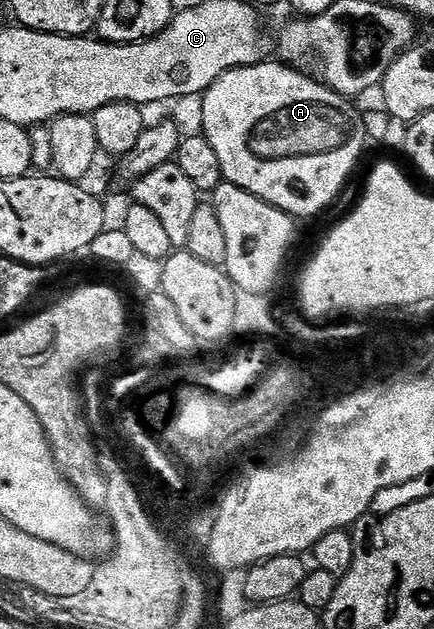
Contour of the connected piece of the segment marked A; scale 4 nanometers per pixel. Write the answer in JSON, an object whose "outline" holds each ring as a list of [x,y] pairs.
{"outline":[[[265,62],[262,64],[252,64],[248,68],[235,68],[226,74],[222,74],[214,83],[208,87],[208,91],[203,93],[202,101],[204,105],[200,108],[200,120],[204,123],[202,135],[214,146],[214,154],[218,154],[218,162],[222,165],[222,174],[227,183],[238,186],[250,194],[254,194],[259,200],[264,200],[268,204],[273,204],[275,208],[281,208],[293,218],[299,216],[316,216],[323,208],[328,208],[336,200],[336,195],[344,188],[344,183],[348,180],[348,175],[356,168],[356,163],[360,160],[360,155],[364,152],[366,137],[364,132],[363,115],[361,109],[356,109],[351,99],[347,96],[340,96],[329,88],[327,84],[303,71],[297,70],[283,62]]]}

